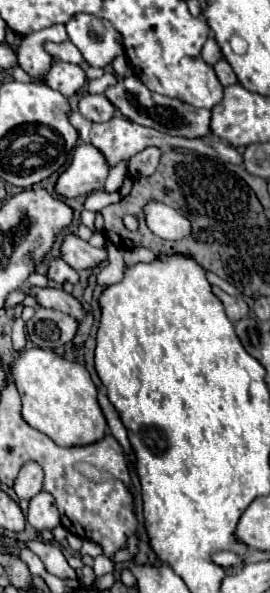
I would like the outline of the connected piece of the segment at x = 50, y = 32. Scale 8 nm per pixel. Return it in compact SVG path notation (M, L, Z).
M56 24L56 26L48 26L44 30L40 30L40 32L24 36L20 46L18 46L18 52L16 52L18 64L32 78L44 78L48 74L50 66L52 66L54 58L44 50L46 40L66 42L68 34L66 34L62 24Z

